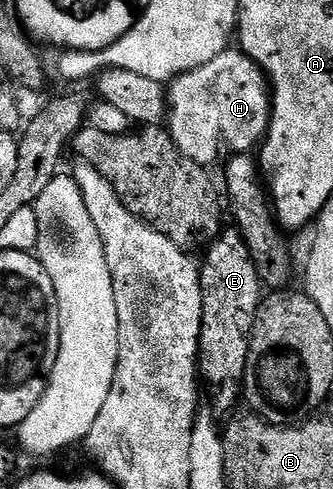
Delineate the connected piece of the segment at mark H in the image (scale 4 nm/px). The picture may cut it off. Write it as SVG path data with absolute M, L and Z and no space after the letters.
M228 50L217 54L213 62L205 62L205 66L170 81L165 128L182 156L212 166L223 148L247 154L262 141L271 121L271 99L269 81L262 68L241 50Z

